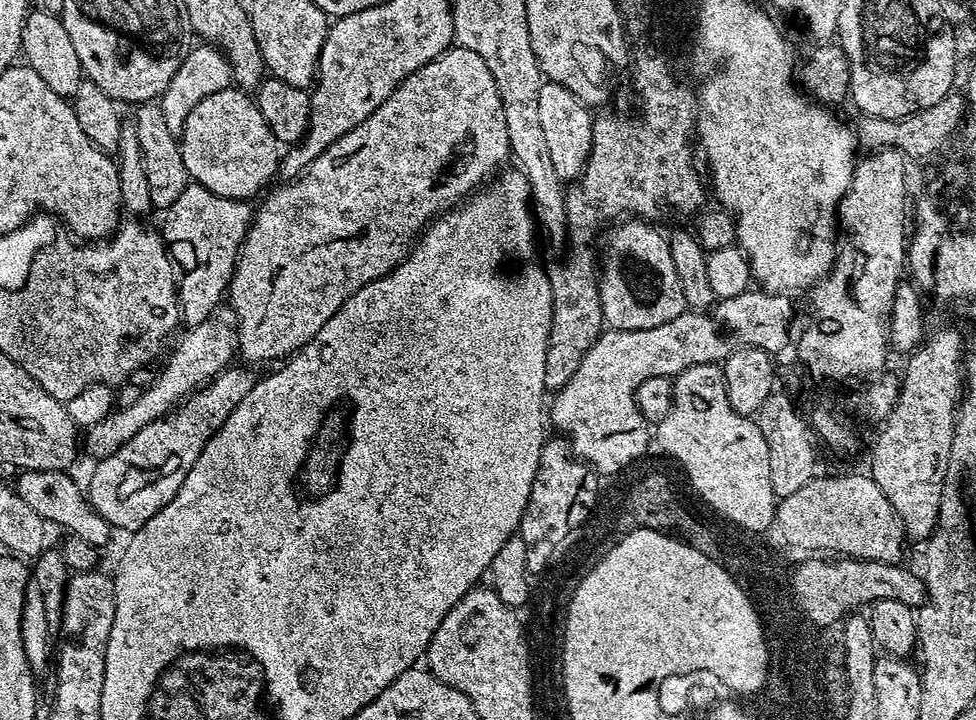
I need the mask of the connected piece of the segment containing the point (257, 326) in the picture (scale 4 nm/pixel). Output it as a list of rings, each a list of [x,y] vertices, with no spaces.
[[[453,46],[447,48],[438,58],[426,62],[426,66],[414,70],[414,74],[406,77],[396,87],[394,94],[390,94],[390,98],[386,98],[386,102],[382,102],[382,106],[378,106],[378,110],[374,110],[374,114],[370,114],[370,118],[366,118],[366,122],[354,126],[354,130],[342,134],[342,138],[338,138],[338,142],[334,142],[326,150],[322,150],[322,154],[318,154],[318,158],[314,158],[314,162],[310,162],[310,166],[306,166],[306,170],[301,176],[295,176],[293,180],[281,183],[281,188],[273,187],[259,201],[259,203],[261,202],[260,208],[258,204],[244,244],[240,248],[240,259],[236,261],[236,273],[228,283],[226,293],[227,303],[232,303],[232,308],[236,311],[234,327],[239,359],[244,359],[241,361],[248,366],[268,364],[271,360],[280,362],[302,346],[306,346],[306,342],[310,342],[310,338],[314,338],[314,334],[318,334],[318,330],[322,330],[322,326],[326,326],[326,322],[330,322],[330,318],[334,318],[336,311],[350,297],[358,294],[358,290],[362,290],[362,286],[395,270],[412,251],[412,245],[416,243],[420,233],[440,213],[448,212],[463,204],[497,169],[504,166],[499,166],[499,164],[509,163],[509,160],[506,114],[502,114],[502,98],[498,94],[498,86],[494,84],[494,74],[490,74],[490,66],[486,66],[486,62],[482,58],[478,58],[478,54],[474,54],[474,50]]]

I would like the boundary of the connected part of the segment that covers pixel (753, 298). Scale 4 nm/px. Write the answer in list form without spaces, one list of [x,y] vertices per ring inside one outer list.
[[[749,290],[734,294],[734,298],[717,299],[714,308],[720,311],[720,320],[711,311],[694,312],[686,310],[662,326],[650,330],[618,330],[608,328],[601,331],[599,338],[586,350],[578,370],[570,374],[566,386],[555,389],[550,400],[550,424],[557,428],[559,435],[571,444],[576,444],[577,452],[595,460],[602,469],[619,468],[630,456],[645,455],[650,448],[650,424],[644,419],[636,404],[636,391],[646,378],[675,378],[695,364],[720,364],[735,348],[760,348],[763,352],[775,354],[789,347],[790,333],[798,316],[798,308],[791,304],[787,295],[763,290]]]

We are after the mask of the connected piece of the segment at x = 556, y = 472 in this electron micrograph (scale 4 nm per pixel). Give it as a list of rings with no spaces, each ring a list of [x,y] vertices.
[[[562,438],[549,439],[545,443],[540,451],[538,474],[534,474],[534,486],[530,486],[530,498],[518,529],[518,535],[529,546],[535,546],[539,540],[560,540],[560,536],[568,532],[568,508],[572,508],[572,500],[576,500],[581,474],[579,465],[569,460]]]

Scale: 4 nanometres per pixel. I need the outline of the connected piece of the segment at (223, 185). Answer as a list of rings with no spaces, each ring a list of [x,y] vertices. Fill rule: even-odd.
[[[235,86],[202,98],[190,110],[178,139],[189,177],[222,198],[251,201],[252,196],[259,197],[273,183],[272,175],[277,175],[280,166],[282,148],[266,126],[266,118],[262,118],[255,99]]]

